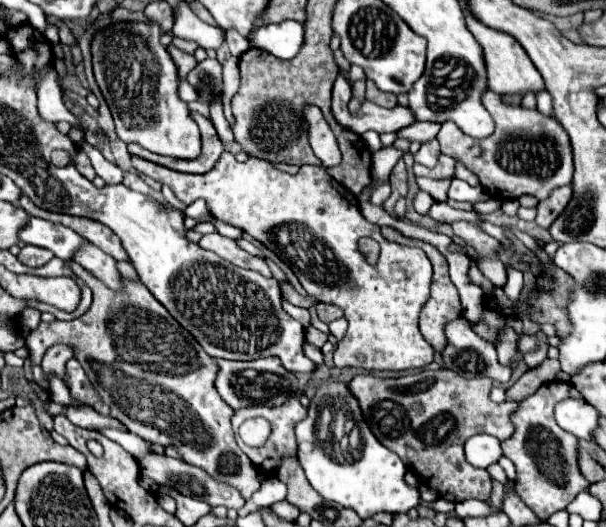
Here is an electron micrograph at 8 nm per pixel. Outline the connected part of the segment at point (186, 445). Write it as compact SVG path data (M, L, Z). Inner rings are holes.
M74 260L68 266L80 280L84 280L90 286L92 304L88 312L82 314L80 318L68 322L54 320L50 324L40 322L36 330L26 334L24 342L30 352L32 366L40 364L44 352L52 344L58 342L72 344L76 348L74 356L82 364L94 390L100 394L106 406L110 406L110 416L120 420L130 432L138 434L148 442L172 446L182 456L184 462L206 470L218 482L234 486L244 500L250 500L250 496L260 488L260 478L256 474L254 464L250 464L250 458L238 448L234 440L234 432L230 424L234 410L220 398L214 386L214 378L218 370L212 358L202 350L202 346L194 340L194 336L186 332L158 300L154 300L150 290L140 282L126 280L126 290L114 292L106 288L98 278L90 276L90 272L86 272Z

